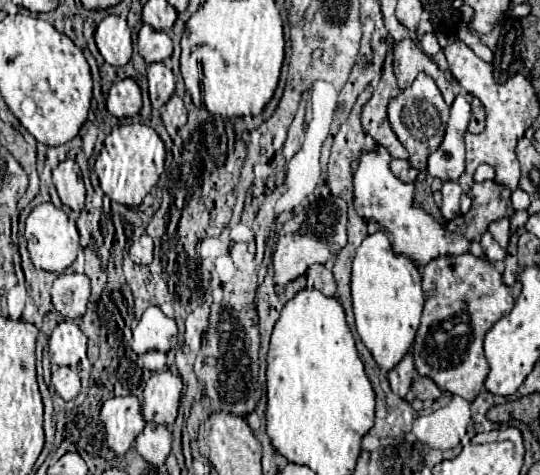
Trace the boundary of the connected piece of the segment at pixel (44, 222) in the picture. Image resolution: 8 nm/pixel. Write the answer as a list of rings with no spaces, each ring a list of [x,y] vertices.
[[[42,203],[32,209],[32,213],[26,219],[26,241],[28,241],[28,253],[36,269],[50,271],[50,273],[62,273],[66,267],[70,267],[76,259],[76,251],[80,247],[78,243],[78,229],[68,219],[68,215],[54,207],[52,203]]]

